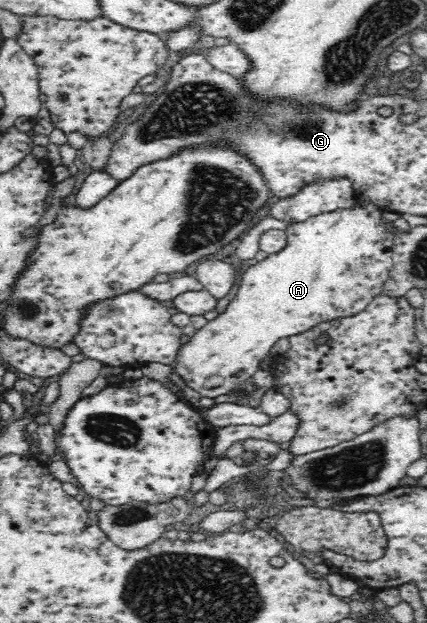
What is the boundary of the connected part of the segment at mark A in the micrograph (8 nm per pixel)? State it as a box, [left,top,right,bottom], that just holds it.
[174,203,394,398]

